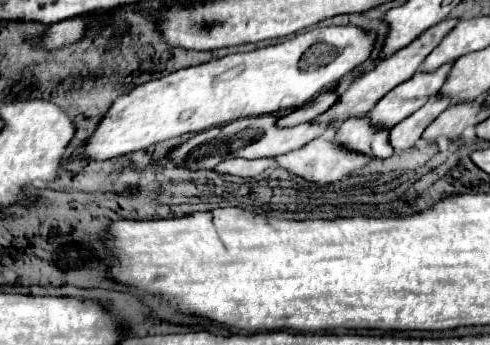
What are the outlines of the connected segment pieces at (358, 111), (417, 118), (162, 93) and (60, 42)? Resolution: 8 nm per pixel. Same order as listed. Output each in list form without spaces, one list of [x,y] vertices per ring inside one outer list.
[[[445,20],[441,24],[435,24],[433,28],[429,28],[427,32],[421,34],[421,38],[413,40],[409,46],[401,48],[399,52],[395,52],[393,56],[381,60],[371,72],[365,72],[363,76],[359,76],[357,80],[351,82],[351,86],[347,90],[343,90],[339,96],[341,100],[337,100],[337,104],[333,108],[329,108],[329,112],[323,112],[321,116],[317,116],[313,120],[313,124],[341,124],[341,120],[347,120],[347,118],[365,118],[371,108],[377,104],[379,98],[383,98],[389,90],[393,90],[395,86],[399,86],[401,82],[409,80],[421,66],[421,62],[425,60],[425,56],[445,38],[445,34],[457,24],[457,20]]]
[[[429,98],[425,106],[421,106],[417,112],[413,112],[409,118],[405,118],[401,124],[389,132],[389,144],[395,152],[403,152],[413,148],[413,144],[421,138],[423,130],[451,104],[451,100],[445,98]]]
[[[357,26],[315,28],[315,30],[301,32],[275,46],[271,44],[271,46],[263,46],[251,52],[227,54],[223,58],[217,58],[199,66],[189,66],[169,76],[145,82],[133,88],[131,92],[117,96],[117,100],[113,100],[107,114],[99,120],[93,134],[85,140],[85,148],[81,156],[87,160],[109,160],[109,158],[123,156],[133,150],[147,148],[155,142],[179,138],[183,134],[195,136],[199,132],[209,130],[211,126],[221,126],[239,118],[249,118],[249,116],[259,116],[259,114],[277,114],[291,108],[299,108],[307,100],[311,100],[319,90],[337,84],[337,80],[341,80],[347,72],[363,64],[373,50],[373,42],[375,42],[375,34],[363,32]]]
[[[75,16],[69,20],[61,20],[57,24],[51,24],[47,36],[41,40],[41,46],[47,50],[53,50],[81,40],[87,22],[89,20],[85,20],[85,16]]]

